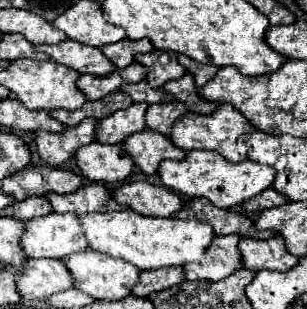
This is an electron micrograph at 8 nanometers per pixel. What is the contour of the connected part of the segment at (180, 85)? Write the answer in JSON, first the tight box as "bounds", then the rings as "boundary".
{"bounds":[161,73,217,115],"boundary":[[[185,73],[185,77],[181,77],[181,79],[167,81],[161,89],[165,93],[171,93],[177,101],[185,103],[187,111],[197,113],[197,115],[209,115],[217,107],[217,103],[205,101],[205,99],[199,97],[199,93],[195,89],[195,81],[193,81],[193,77],[189,73]]]}

